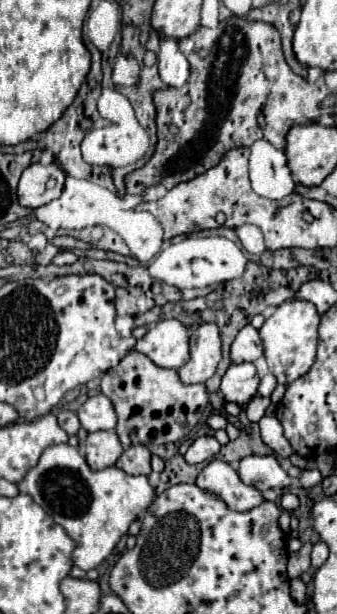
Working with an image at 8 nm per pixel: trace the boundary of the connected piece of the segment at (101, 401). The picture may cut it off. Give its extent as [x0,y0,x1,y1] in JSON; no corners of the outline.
[77,394,117,432]

